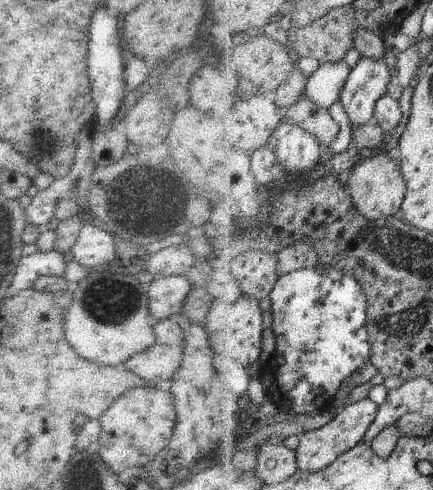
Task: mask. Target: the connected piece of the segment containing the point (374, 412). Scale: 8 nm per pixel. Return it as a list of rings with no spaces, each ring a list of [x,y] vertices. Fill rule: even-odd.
[[[366,397],[361,401],[348,405],[334,420],[321,429],[303,434],[301,436],[301,447],[297,450],[300,470],[310,472],[324,470],[333,462],[336,462],[340,455],[346,454],[349,450],[362,443],[365,434],[370,430],[372,424],[376,422],[380,409],[379,404]]]

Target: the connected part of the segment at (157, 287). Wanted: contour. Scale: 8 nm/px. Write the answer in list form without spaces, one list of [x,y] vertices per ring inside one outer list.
[[[172,275],[156,278],[149,285],[149,309],[153,322],[178,317],[191,291],[188,276]]]

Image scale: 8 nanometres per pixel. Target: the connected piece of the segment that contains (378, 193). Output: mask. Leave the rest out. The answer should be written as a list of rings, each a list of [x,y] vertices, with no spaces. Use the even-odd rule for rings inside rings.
[[[386,148],[380,153],[374,153],[375,156],[370,159],[358,161],[358,164],[354,167],[352,178],[348,181],[348,190],[355,202],[356,210],[365,216],[368,221],[380,221],[393,217],[394,214],[398,214],[398,212],[403,209],[403,205],[405,204],[409,186],[405,179],[402,165],[398,167],[394,158],[390,158],[388,153],[388,148]]]

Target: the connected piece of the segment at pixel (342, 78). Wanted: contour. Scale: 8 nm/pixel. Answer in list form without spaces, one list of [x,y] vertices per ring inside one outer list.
[[[346,61],[324,63],[310,77],[307,84],[307,95],[319,105],[332,108],[341,102],[344,87],[347,85],[353,68]]]

